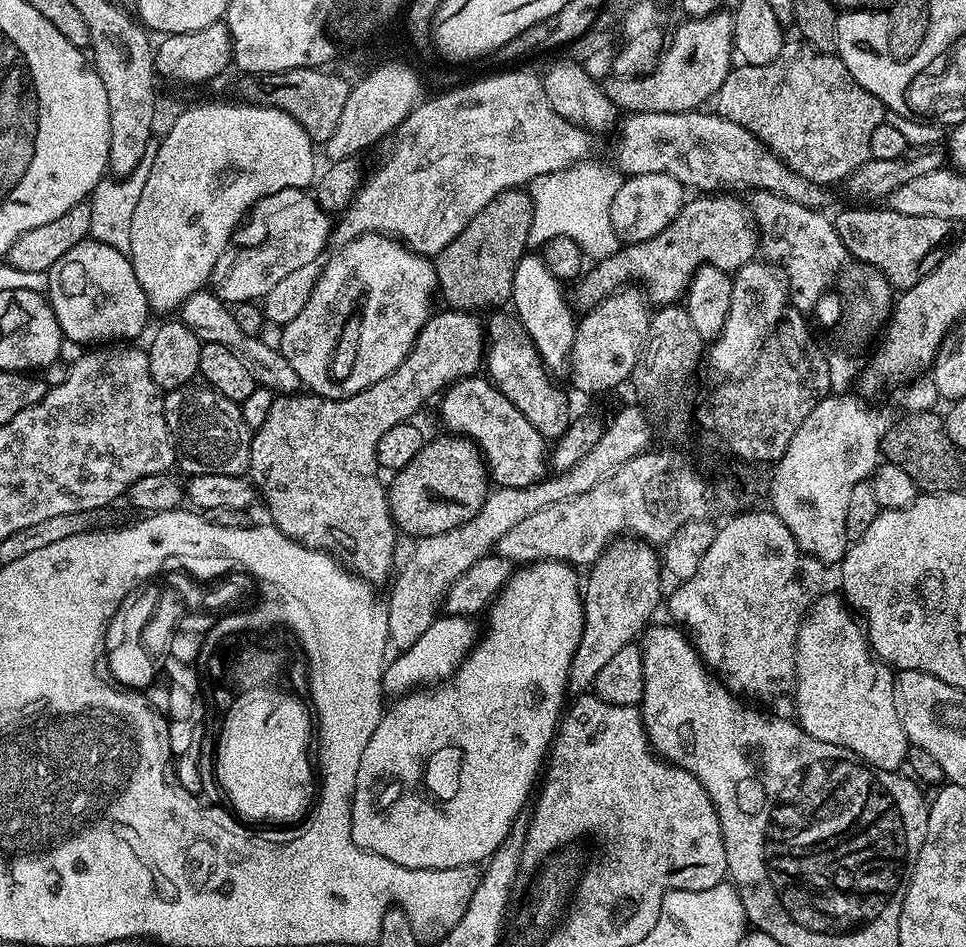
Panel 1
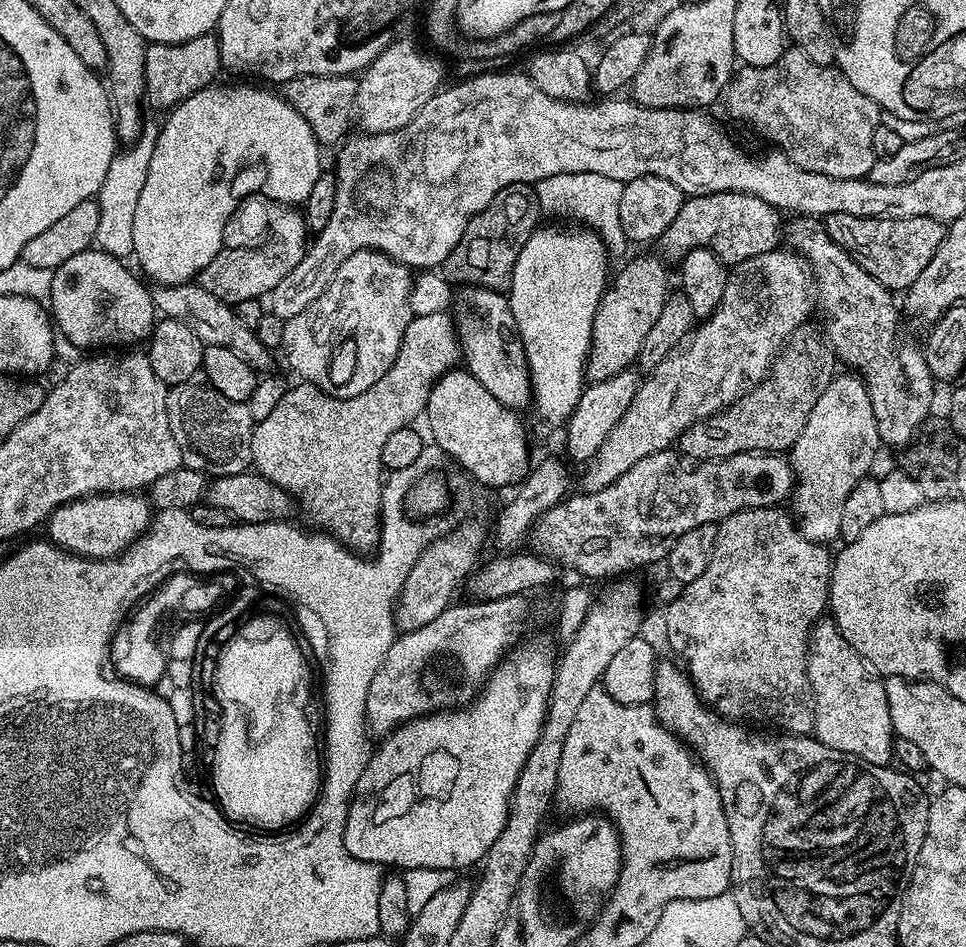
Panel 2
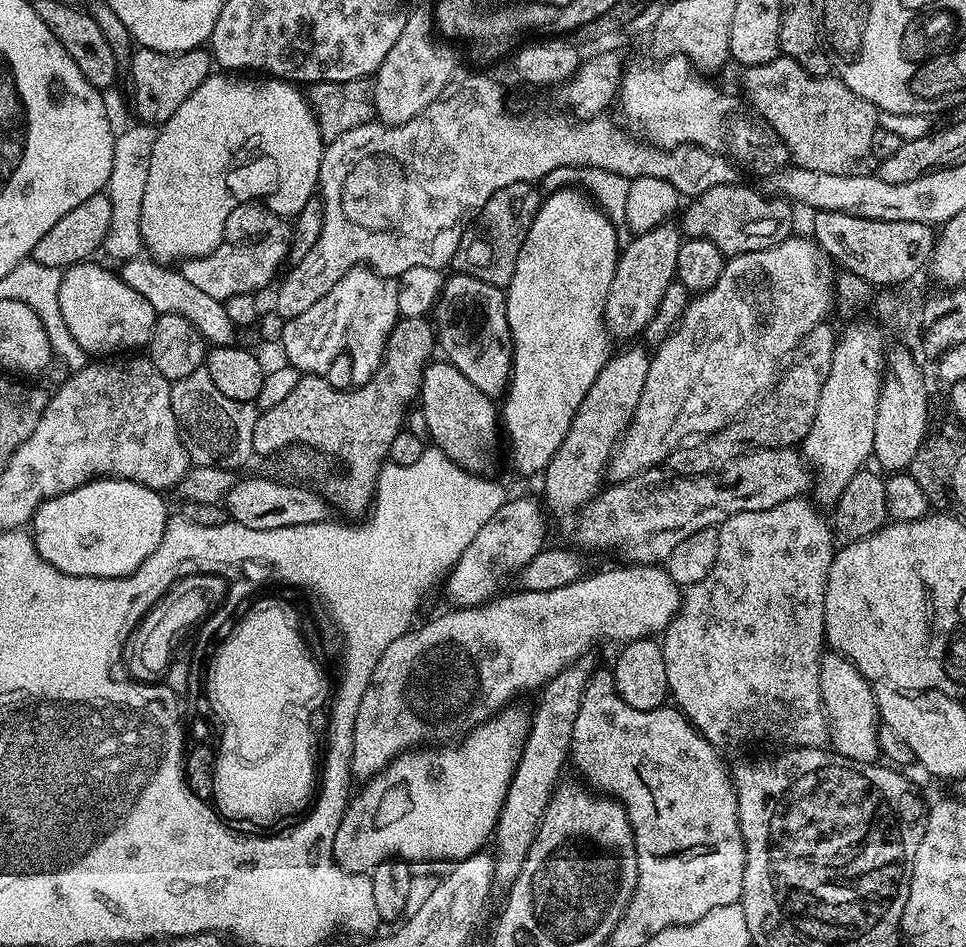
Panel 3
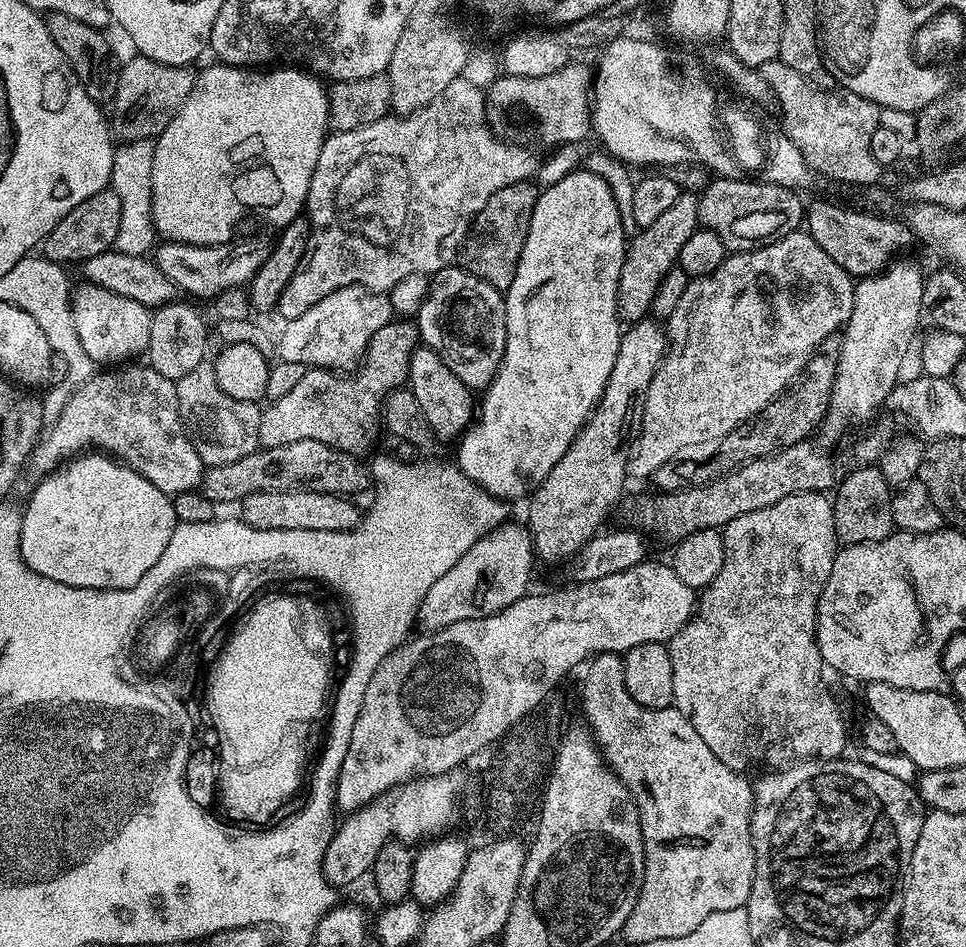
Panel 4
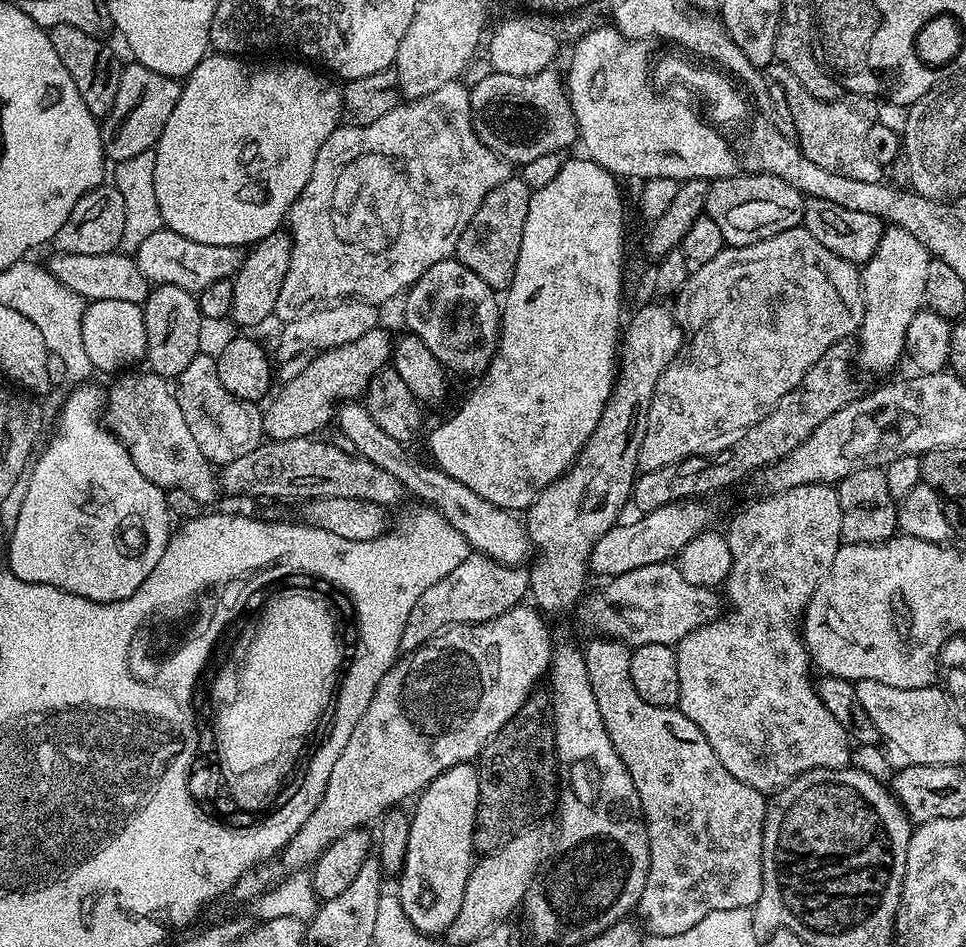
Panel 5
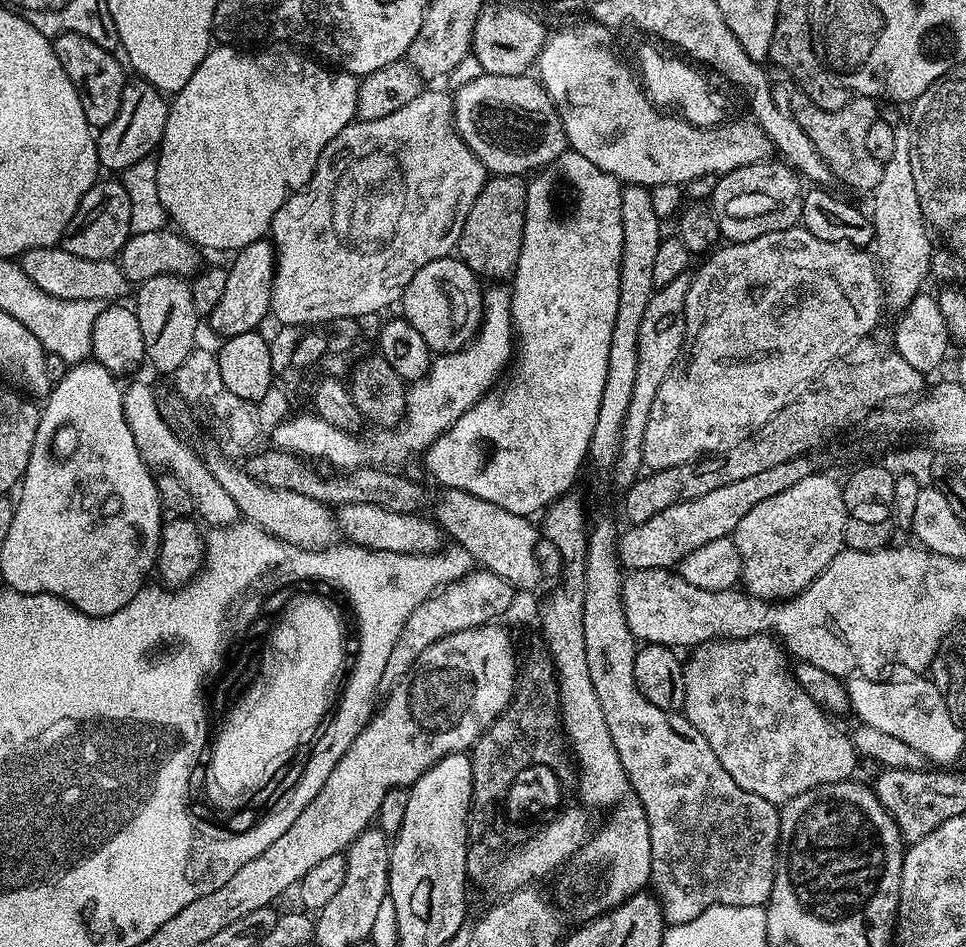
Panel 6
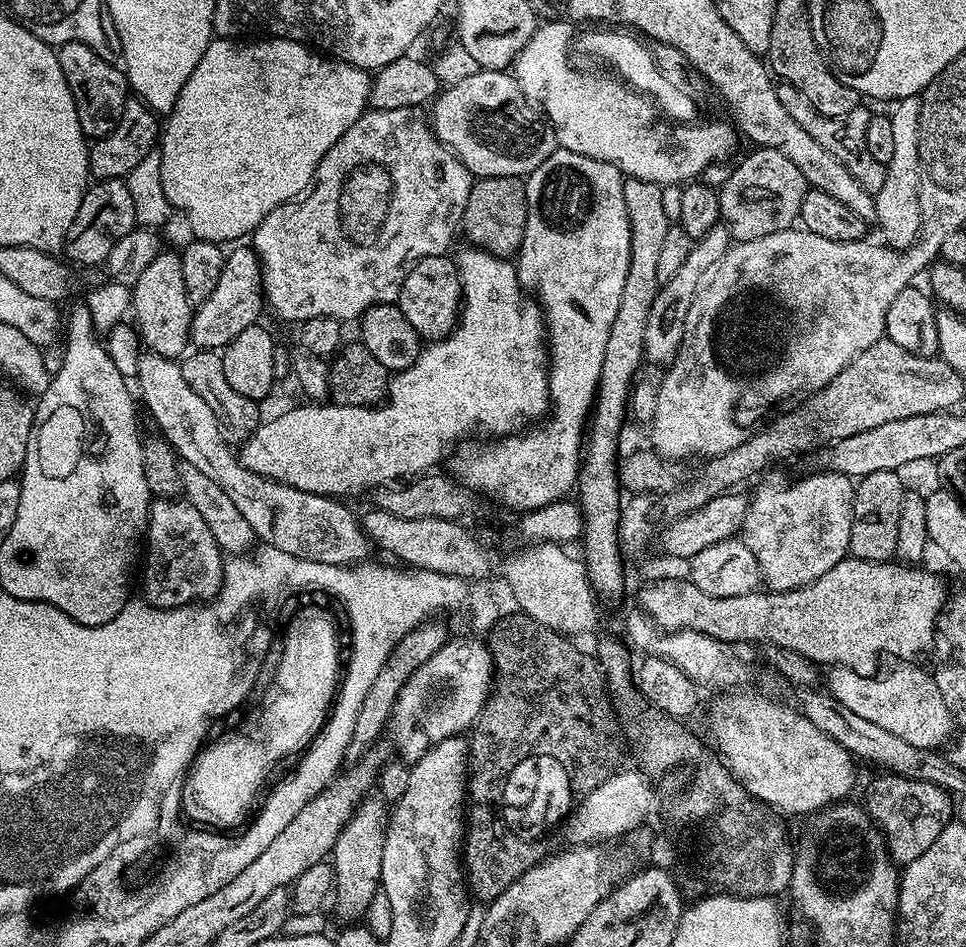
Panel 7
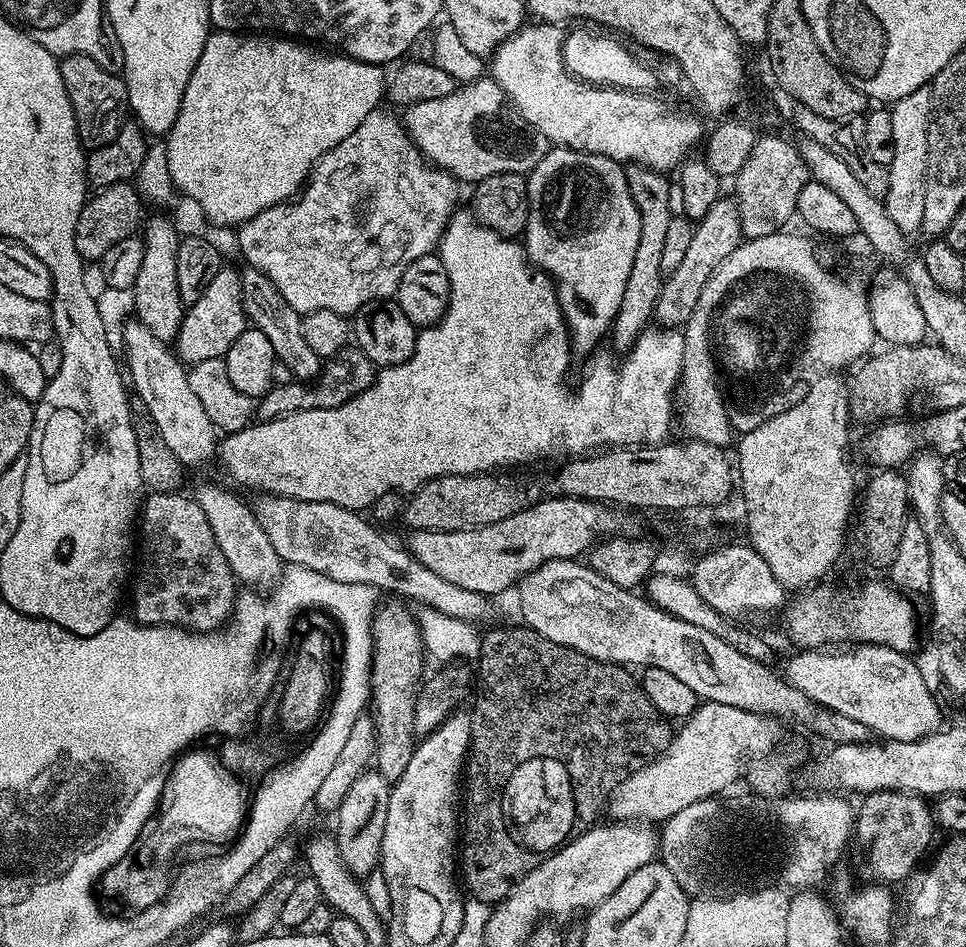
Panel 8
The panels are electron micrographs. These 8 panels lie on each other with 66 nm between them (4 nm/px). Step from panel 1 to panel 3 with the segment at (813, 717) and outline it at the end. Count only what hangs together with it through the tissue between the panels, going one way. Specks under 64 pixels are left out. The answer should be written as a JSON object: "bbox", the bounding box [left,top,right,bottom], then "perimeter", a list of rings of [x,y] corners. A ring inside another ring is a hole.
{"bbox":[820,650,881,763],"perimeter":[[[832,650],[820,657],[820,693],[824,713],[828,716],[831,751],[851,760],[873,763],[880,756],[876,729],[881,723],[881,718],[870,681],[849,660]]]}

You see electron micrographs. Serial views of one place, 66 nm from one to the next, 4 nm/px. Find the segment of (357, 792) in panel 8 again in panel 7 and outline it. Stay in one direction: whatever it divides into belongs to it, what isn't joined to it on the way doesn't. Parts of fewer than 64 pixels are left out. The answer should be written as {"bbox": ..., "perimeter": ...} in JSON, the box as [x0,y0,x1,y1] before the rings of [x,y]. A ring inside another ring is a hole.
{"bbox":[330,798,390,922],"perimeter":[[[365,798],[352,811],[346,826],[338,834],[330,853],[330,863],[334,873],[334,904],[336,912],[344,922],[356,922],[360,915],[373,907],[381,891],[380,875],[382,874],[382,846],[386,846],[386,830],[390,808],[379,798]]]}

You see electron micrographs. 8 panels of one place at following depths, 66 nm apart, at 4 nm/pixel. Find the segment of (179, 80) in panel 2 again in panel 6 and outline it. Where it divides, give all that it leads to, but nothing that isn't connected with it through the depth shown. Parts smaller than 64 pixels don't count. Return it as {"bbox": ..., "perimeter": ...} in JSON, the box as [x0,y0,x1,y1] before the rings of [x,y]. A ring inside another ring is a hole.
{"bbox":[96,78,169,174],"perimeter":[[[139,78],[129,79],[122,90],[118,118],[114,118],[110,126],[99,129],[96,136],[96,153],[101,169],[109,168],[112,171],[109,173],[120,174],[140,159],[153,155],[159,149],[160,140],[166,130],[169,107],[165,93],[159,92],[150,82]]]}

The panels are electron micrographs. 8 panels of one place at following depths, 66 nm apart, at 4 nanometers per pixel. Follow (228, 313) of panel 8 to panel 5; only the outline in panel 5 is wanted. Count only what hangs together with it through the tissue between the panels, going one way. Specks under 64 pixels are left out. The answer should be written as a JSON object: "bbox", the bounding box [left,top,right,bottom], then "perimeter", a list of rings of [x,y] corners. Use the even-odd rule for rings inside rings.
{"bbox":[231,230,292,330],"perimeter":[[[281,230],[262,238],[247,249],[242,266],[232,277],[234,286],[234,302],[232,303],[231,323],[236,323],[240,330],[256,328],[267,316],[276,311],[278,290],[282,290],[282,282],[286,282],[286,270],[290,270],[290,254],[292,253],[292,233]]]}

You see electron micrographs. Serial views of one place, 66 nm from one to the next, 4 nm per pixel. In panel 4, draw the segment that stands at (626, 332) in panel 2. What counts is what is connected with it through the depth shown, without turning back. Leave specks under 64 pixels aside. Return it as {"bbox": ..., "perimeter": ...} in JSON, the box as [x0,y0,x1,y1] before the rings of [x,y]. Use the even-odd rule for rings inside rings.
{"bbox":[616,190,700,323],"perimeter":[[[692,190],[681,191],[677,201],[665,210],[653,225],[639,229],[629,241],[624,254],[624,265],[618,282],[616,312],[621,321],[636,323],[651,311],[654,294],[664,275],[679,261],[682,245],[700,226],[699,195]]]}

